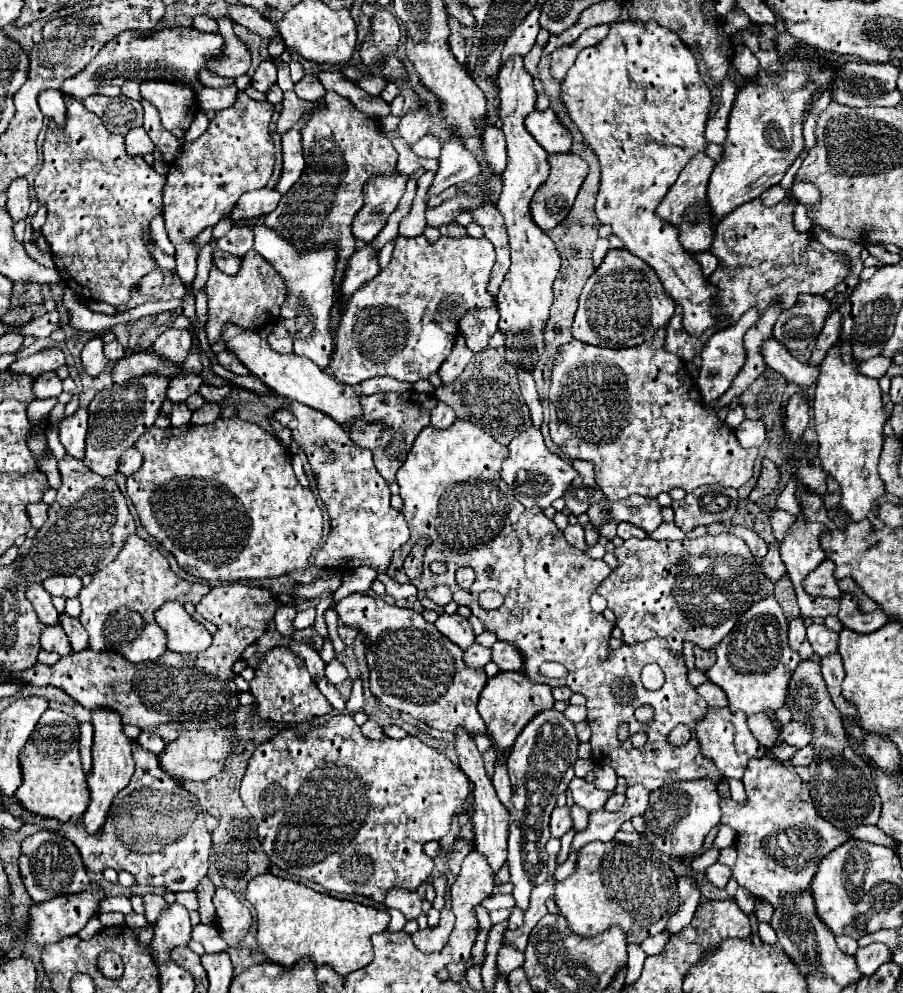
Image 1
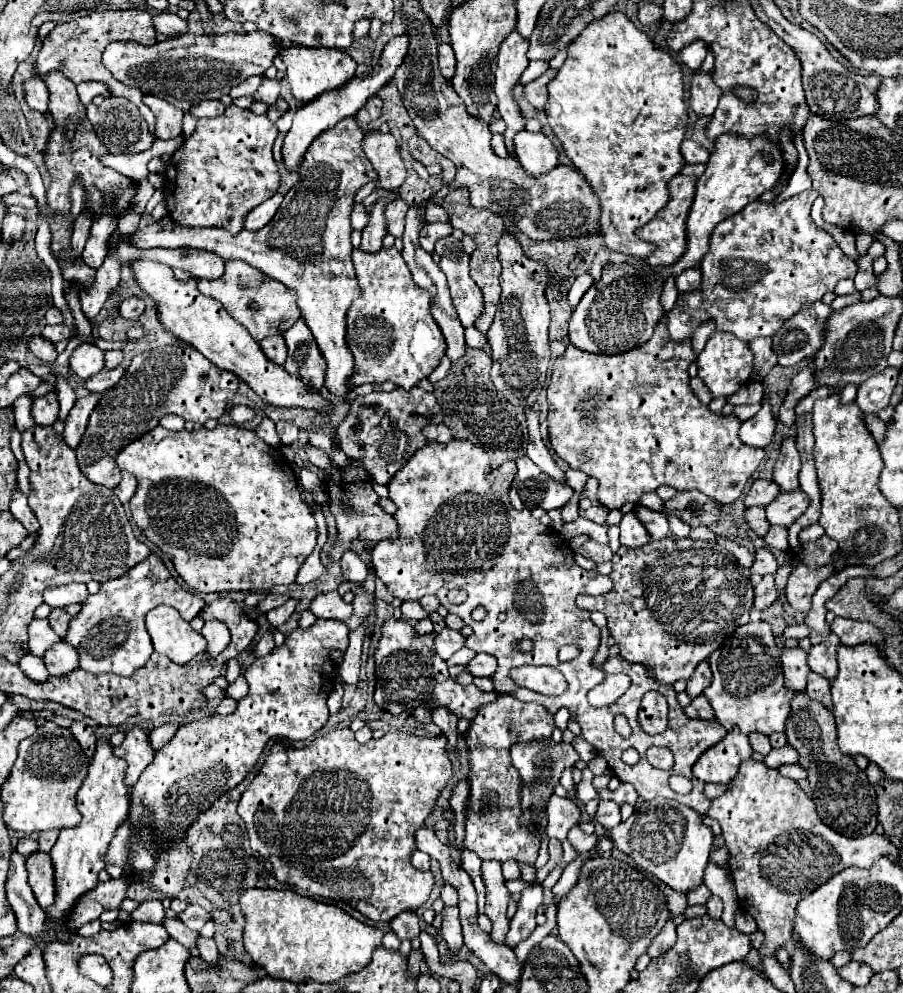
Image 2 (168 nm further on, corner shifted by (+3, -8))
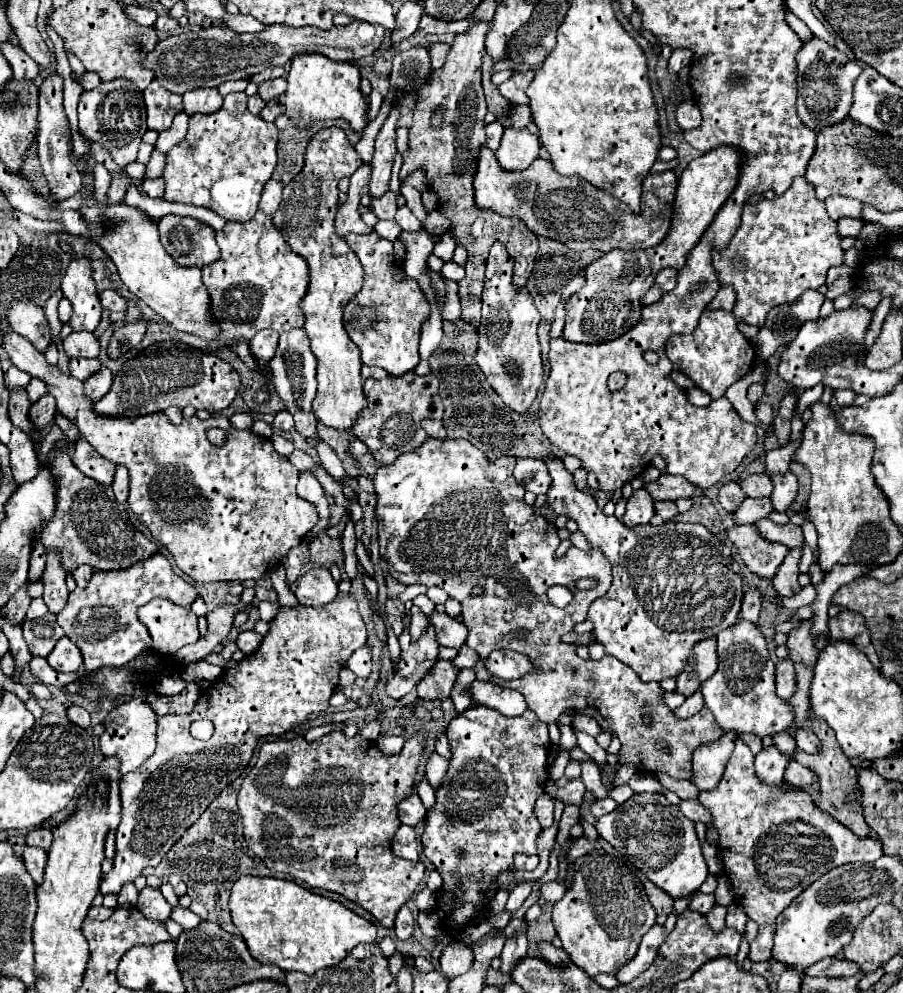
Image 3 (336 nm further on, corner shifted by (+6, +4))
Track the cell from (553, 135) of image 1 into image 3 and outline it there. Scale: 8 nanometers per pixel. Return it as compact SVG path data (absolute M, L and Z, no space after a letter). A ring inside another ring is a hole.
M509 128L503 132L501 146L497 148L495 156L503 170L507 172L519 172L531 166L531 162L539 156L541 142L535 134L529 130L515 132L515 128Z

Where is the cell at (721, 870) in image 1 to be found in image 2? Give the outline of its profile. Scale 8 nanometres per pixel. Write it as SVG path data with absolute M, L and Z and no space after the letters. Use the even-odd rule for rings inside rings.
M712 894L712 896L708 898L708 902L706 902L706 908L708 908L708 916L720 918L720 916L722 916L722 898Z

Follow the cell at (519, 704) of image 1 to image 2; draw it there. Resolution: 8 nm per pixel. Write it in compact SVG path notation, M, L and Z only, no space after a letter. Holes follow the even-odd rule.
M498 694L498 700L482 706L472 720L472 728L466 734L466 742L470 746L470 812L466 818L466 846L474 850L482 860L492 858L498 862L506 862L510 858L522 860L522 862L536 862L538 856L538 844L534 844L534 836L518 826L520 816L520 804L518 804L518 792L520 792L520 780L518 772L510 764L510 746L516 742L530 742L538 738L550 738L554 728L554 716L536 702L522 702L514 698L512 694Z

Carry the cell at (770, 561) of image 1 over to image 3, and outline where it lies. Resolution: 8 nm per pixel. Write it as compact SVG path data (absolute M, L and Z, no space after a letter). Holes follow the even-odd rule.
M747 590L745 596L743 596L743 604L741 604L741 610L739 610L739 620L749 620L753 624L757 624L757 618L759 618L759 610L761 610L761 596L759 596L759 590Z

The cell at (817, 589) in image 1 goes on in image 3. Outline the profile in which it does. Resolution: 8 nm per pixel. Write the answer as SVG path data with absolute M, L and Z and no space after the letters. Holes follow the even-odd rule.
M793 548L789 550L789 554L785 556L783 564L779 566L777 574L773 576L773 588L775 588L775 594L785 598L785 596L793 596L801 590L797 578L799 578L799 558L801 558L801 550L799 548Z

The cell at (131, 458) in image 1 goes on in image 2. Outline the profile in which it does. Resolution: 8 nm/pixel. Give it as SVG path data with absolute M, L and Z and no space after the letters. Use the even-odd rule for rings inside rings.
M122 472L120 484L114 488L114 494L120 498L120 502L128 502L136 490L136 478L130 476L130 472Z

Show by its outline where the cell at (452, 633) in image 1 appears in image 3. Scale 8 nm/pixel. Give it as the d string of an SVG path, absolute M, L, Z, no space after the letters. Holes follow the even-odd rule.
M437 610L431 612L429 616L433 628L435 628L435 638L441 646L451 646L451 648L461 648L467 640L467 626L447 614L439 614Z

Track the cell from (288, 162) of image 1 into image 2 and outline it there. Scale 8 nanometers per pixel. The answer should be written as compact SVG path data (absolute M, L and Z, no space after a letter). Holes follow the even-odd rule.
M406 34L392 38L392 40L384 46L378 64L376 64L370 72L366 72L366 74L362 74L362 76L354 76L352 80L348 80L348 82L342 84L340 88L334 88L334 90L330 90L330 92L324 92L324 94L318 96L316 100L308 102L308 104L304 104L304 106L300 106L300 108L296 110L296 114L294 114L294 124L292 124L290 132L286 134L284 146L282 146L284 164L286 164L286 168L288 168L290 172L296 172L296 170L300 168L300 160L302 160L306 148L310 146L310 142L312 142L320 132L324 132L324 130L336 126L336 124L338 124L342 118L346 118L346 116L354 116L354 114L366 104L368 98L372 98L374 94L378 94L378 90L392 78L394 70L402 64L402 60L404 60L404 56L406 56L406 48L408 48L408 36L406 36Z

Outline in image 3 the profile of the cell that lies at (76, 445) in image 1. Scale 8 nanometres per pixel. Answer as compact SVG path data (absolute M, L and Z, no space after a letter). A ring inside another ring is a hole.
M101 366L95 374L91 374L87 380L85 380L85 394L91 398L91 400L99 400L107 394L107 390L111 388L111 382L113 382L113 374L109 368Z

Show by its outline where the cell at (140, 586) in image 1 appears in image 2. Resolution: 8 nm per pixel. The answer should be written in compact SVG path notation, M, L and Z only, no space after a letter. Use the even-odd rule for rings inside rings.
M156 554L138 562L126 572L126 576L102 584L96 594L90 594L82 602L82 610L70 620L66 634L66 642L70 642L80 654L80 668L90 674L114 672L120 676L130 676L142 668L154 652L144 618L160 604L172 606L184 620L192 620L202 610L204 600L190 590L184 590Z

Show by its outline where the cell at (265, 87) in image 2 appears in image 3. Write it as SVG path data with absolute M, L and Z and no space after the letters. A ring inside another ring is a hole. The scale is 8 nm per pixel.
M285 78L267 80L267 82L259 84L259 96L261 96L265 102L269 102L269 100L281 96L281 94L285 92L285 86L287 86L287 84L285 84Z

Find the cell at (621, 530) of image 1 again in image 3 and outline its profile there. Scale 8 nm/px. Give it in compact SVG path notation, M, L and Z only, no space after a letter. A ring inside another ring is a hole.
M645 488L635 490L631 494L631 498L627 500L627 512L623 516L623 524L627 524L629 528L639 526L639 524L649 524L651 518L655 516L655 500L651 498L651 494L647 494Z

